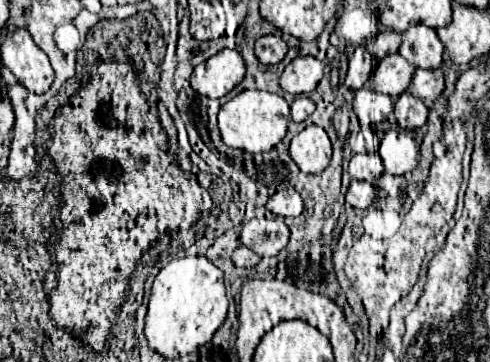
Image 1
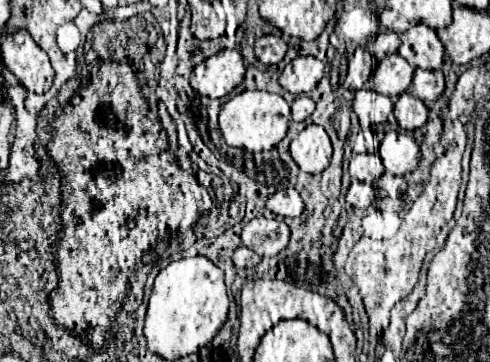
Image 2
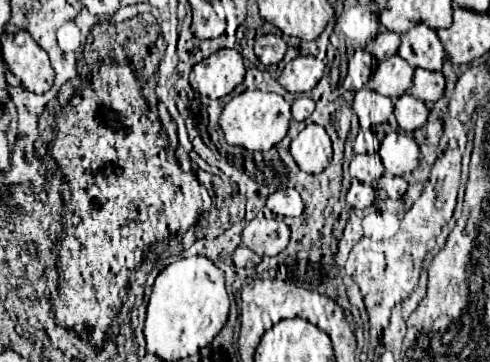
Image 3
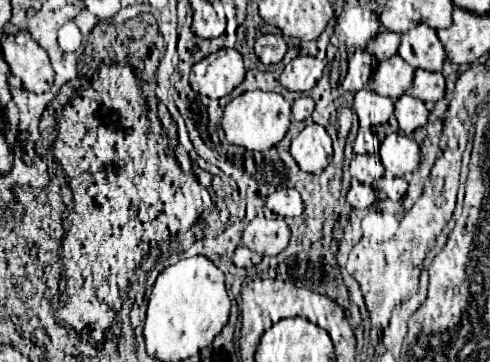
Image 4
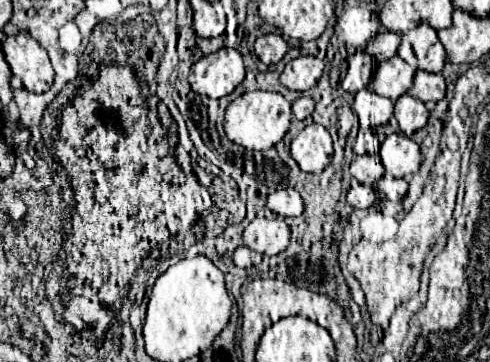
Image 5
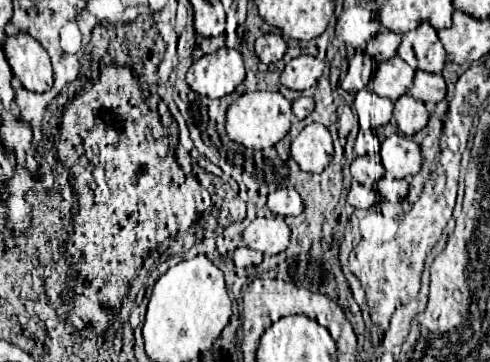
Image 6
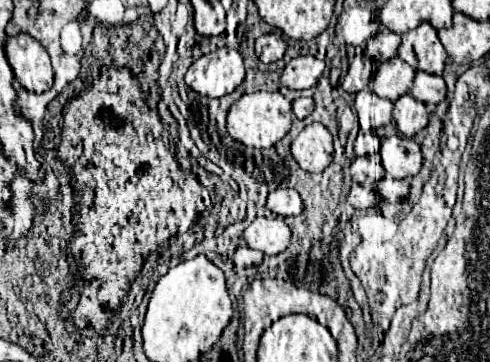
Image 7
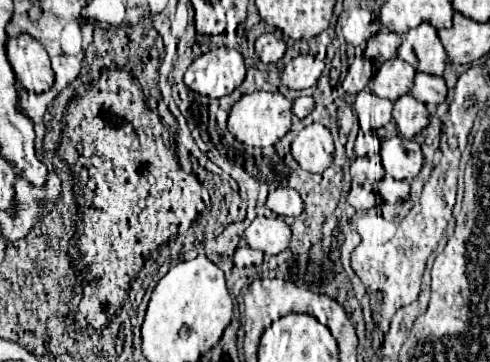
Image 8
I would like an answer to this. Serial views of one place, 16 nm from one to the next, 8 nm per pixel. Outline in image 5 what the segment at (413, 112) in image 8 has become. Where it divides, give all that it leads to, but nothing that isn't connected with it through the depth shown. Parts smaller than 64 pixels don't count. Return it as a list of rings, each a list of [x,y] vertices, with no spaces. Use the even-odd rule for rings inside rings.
[[[404,94],[404,96],[400,96],[396,100],[396,104],[394,104],[394,116],[398,120],[400,130],[406,136],[414,134],[416,130],[420,130],[422,126],[426,126],[426,122],[428,122],[428,110],[426,110],[424,102],[412,98],[410,94]]]

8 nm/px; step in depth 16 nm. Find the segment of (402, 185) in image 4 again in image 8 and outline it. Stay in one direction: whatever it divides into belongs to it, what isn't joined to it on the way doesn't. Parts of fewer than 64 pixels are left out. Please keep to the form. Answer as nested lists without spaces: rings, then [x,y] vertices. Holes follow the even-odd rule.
[[[384,176],[384,180],[380,180],[376,184],[376,190],[378,194],[390,202],[390,204],[396,204],[396,202],[402,202],[408,198],[410,194],[410,182],[408,180],[394,180],[390,176]]]

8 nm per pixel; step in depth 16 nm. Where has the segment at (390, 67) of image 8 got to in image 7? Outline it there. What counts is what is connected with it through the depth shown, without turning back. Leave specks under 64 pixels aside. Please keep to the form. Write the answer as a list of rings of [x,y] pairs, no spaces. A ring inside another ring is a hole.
[[[394,56],[392,60],[386,60],[378,66],[374,80],[370,82],[370,90],[376,92],[380,98],[396,102],[412,88],[414,74],[416,70],[410,64],[404,64],[404,60]]]

